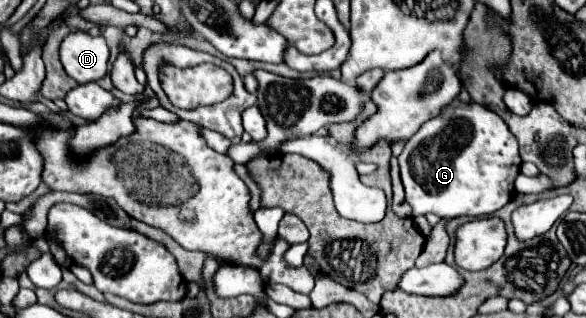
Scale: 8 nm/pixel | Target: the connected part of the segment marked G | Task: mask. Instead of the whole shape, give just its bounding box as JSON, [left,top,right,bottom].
[400,101,520,217]

